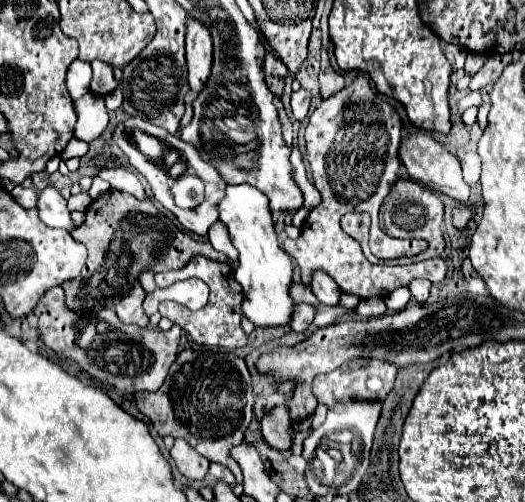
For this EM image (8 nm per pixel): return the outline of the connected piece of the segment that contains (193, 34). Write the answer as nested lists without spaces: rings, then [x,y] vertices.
[[[187,17],[187,65],[189,65],[189,85],[191,91],[199,93],[211,73],[213,43],[207,27],[197,19]]]

